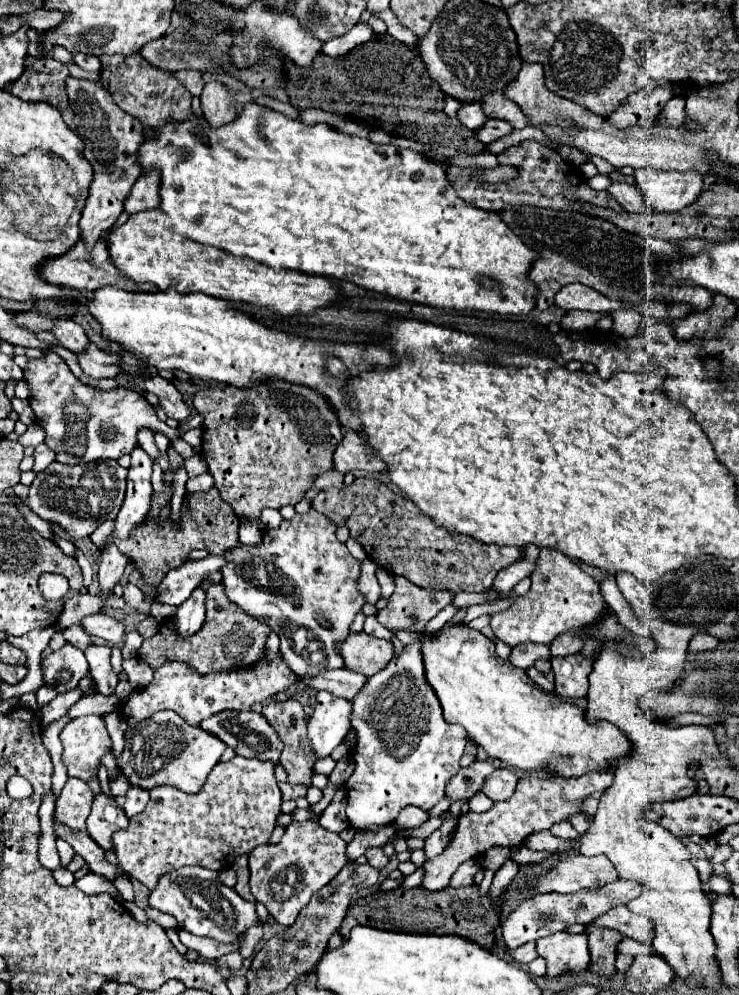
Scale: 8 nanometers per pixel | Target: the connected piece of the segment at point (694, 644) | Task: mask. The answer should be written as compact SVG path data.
M698 634L692 638L690 646L688 646L688 652L704 652L704 650L714 650L720 642L714 638L714 636L708 636L708 634Z

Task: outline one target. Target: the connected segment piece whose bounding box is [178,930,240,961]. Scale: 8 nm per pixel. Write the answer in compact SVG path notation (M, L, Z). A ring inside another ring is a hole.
M178 930L178 934L180 934L180 942L182 942L188 950L194 950L194 952L198 952L204 959L211 961L215 961L223 955L239 951L240 949L240 940L238 940L234 946L228 946L228 944L220 944L218 940L194 936L194 934L184 932L184 930Z

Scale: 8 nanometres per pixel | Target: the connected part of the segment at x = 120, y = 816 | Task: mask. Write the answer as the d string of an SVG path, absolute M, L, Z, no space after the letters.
M100 794L92 802L92 812L90 812L86 824L88 824L88 834L98 842L100 848L114 850L112 834L128 828L128 818L126 818L124 810L116 806L114 798Z

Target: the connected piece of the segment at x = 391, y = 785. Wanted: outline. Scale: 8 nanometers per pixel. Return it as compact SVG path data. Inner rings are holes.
M410 644L402 650L400 656L392 658L384 670L368 678L360 696L352 700L352 728L356 732L356 746L350 752L354 760L354 772L346 780L344 788L348 792L346 816L352 828L362 830L366 826L378 828L392 824L400 810L414 804L418 808L430 810L444 796L444 786L460 770L460 756L468 742L464 742L464 728L452 726L444 720L440 702L432 692L432 686L426 684L422 648L420 644Z

